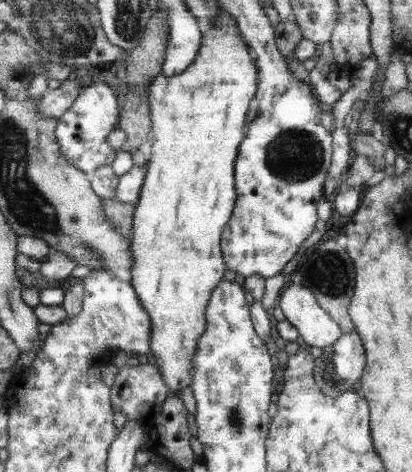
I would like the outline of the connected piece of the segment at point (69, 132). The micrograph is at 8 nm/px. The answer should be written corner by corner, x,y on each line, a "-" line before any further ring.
96,80
82,87
81,92
74,107
59,118
56,136
67,161
91,175
102,166
112,165
117,159
118,150
109,143
109,136
118,128
121,112
118,110
118,96
108,83

